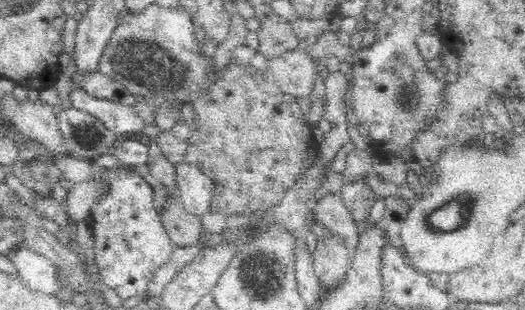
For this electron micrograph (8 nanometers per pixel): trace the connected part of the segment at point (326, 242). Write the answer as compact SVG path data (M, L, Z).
M333 234L317 244L316 251L312 254L313 266L323 289L333 289L342 284L341 280L351 266L347 254L341 239Z

